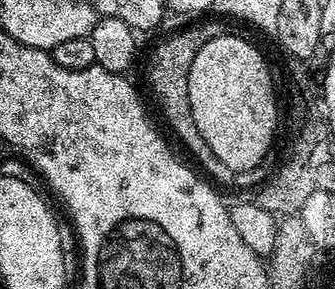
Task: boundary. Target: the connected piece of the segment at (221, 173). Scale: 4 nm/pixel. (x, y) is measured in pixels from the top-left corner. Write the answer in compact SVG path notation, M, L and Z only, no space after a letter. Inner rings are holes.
M186 28L183 32L172 33L167 40L162 40L155 46L154 53L150 56L150 88L154 91L154 100L158 103L167 126L178 135L179 142L202 163L201 171L211 181L222 185L234 184L239 180L242 184L257 185L259 183L257 171L236 173L228 166L224 166L224 162L220 162L220 158L212 154L212 146L204 142L200 130L196 130L196 122L192 118L192 106L188 102L188 74L192 70L192 62L198 53L199 43L200 35L198 36L197 30Z

